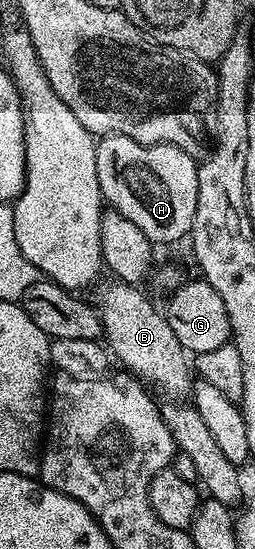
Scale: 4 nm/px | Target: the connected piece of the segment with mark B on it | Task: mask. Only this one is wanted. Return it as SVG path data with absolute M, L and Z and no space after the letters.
M113 280L96 298L102 321L104 341L109 352L125 366L131 374L145 382L152 382L169 398L178 399L192 385L192 371L187 352L168 325L165 314L150 303L135 284Z

